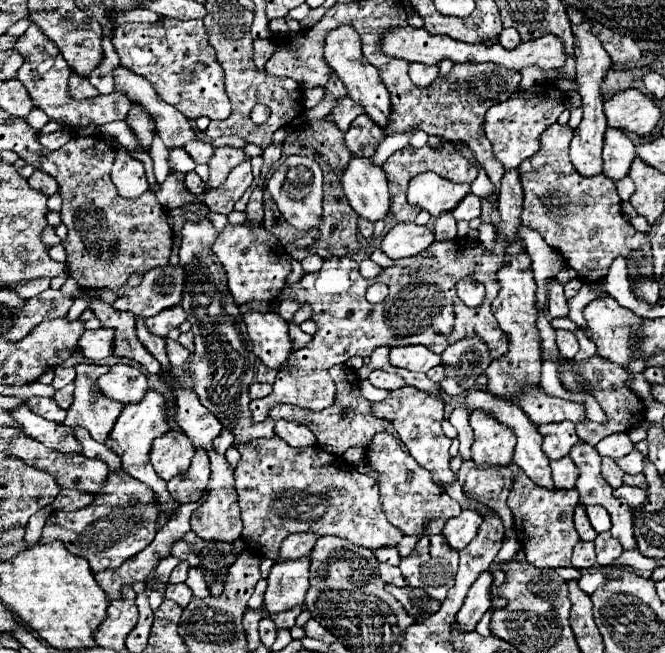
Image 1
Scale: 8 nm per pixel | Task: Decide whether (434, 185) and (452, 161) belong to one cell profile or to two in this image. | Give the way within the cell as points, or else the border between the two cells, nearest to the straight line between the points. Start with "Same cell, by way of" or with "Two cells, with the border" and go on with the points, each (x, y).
Two cells, with the border (421, 210), (419, 206), (411, 205), (407, 201), (408, 184), (414, 176), (426, 172), (435, 172), (438, 176), (450, 180), (450, 182), (470, 185)

